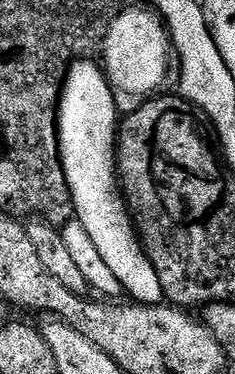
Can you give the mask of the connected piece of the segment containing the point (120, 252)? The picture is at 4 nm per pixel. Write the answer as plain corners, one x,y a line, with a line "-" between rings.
92,59
73,61
68,72
64,74
64,87
60,91
60,107
58,110
58,132
60,134
60,162
64,168
64,178
72,196
72,208
75,220
90,235
94,247
98,247
98,255
106,262
106,267
118,279
121,290
129,293
131,300
138,305
159,305
164,301
162,283
158,283
158,271
145,255
140,239
136,235
136,227
132,223
132,214
128,212
128,202
124,199
118,180
116,167
116,143
118,140
118,116
116,117
117,94
105,76
105,70
97,66

